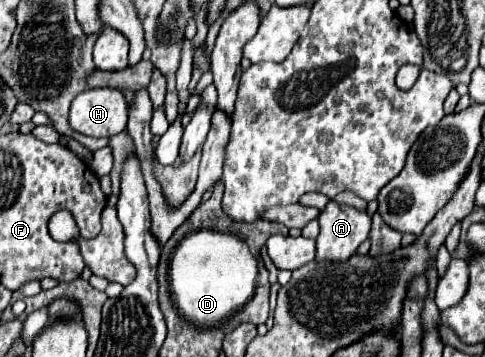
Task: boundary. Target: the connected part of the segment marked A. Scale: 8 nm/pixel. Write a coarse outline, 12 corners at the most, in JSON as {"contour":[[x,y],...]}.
{"contour":[[329,201],[315,261],[347,261],[369,237],[365,211]]}

